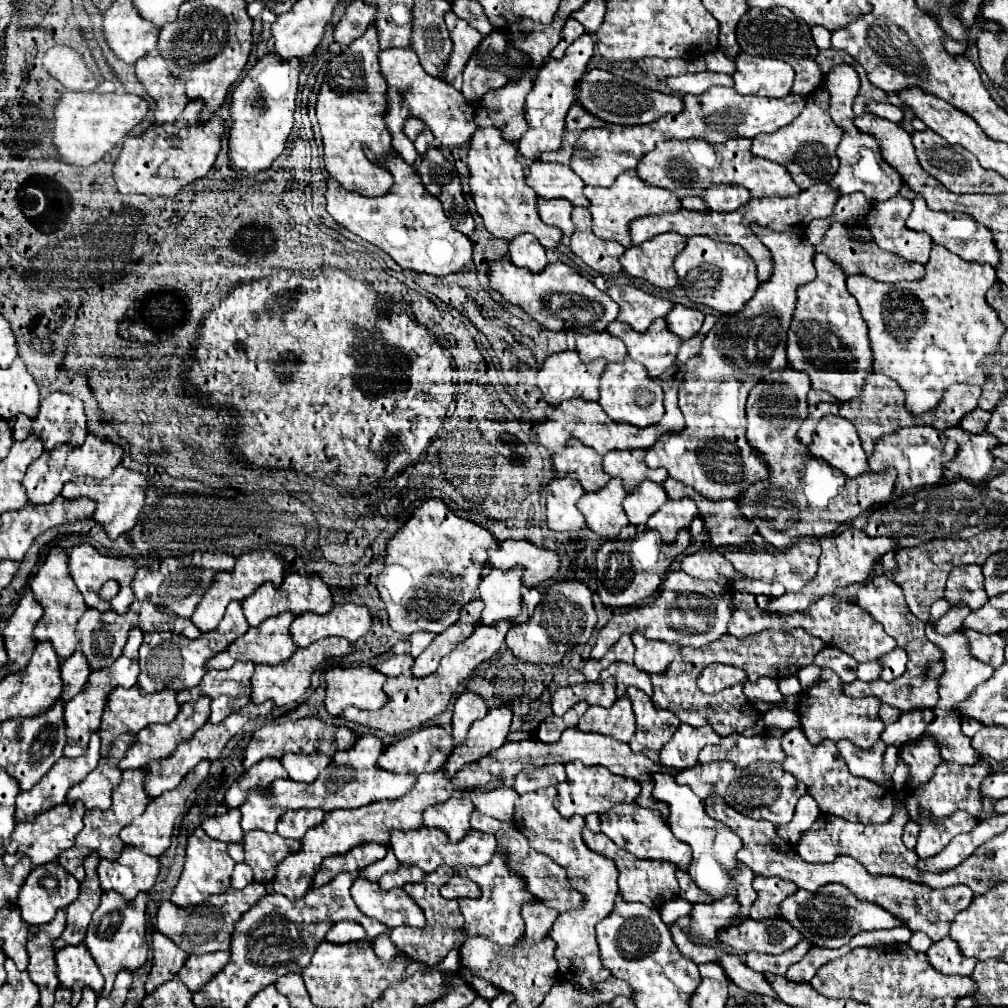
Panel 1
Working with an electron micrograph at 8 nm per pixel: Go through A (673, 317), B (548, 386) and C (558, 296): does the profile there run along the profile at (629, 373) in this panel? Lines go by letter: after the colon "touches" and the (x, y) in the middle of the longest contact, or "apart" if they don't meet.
A: apart
B: touches (599, 381)
C: apart

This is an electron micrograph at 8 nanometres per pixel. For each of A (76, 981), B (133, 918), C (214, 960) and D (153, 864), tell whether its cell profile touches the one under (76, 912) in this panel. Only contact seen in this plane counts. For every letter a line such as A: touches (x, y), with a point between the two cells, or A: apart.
A: touches (69, 944)
B: touches (92, 914)
C: apart
D: touches (97, 875)

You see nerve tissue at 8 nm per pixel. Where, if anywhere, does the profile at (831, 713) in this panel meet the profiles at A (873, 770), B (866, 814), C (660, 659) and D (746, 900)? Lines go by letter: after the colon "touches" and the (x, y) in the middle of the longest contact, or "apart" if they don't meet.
A: touches (856, 745)
B: touches (811, 741)
C: apart
D: apart

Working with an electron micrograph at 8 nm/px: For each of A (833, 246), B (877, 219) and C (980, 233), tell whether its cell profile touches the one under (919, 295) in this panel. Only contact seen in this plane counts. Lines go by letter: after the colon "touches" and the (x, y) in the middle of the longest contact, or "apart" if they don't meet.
A: touches (888, 282)
B: touches (929, 254)
C: touches (962, 257)

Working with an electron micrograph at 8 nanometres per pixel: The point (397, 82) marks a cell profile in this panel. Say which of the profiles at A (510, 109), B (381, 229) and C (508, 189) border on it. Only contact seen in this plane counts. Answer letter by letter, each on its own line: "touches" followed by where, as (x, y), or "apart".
A: touches (473, 115)
B: touches (404, 159)
C: touches (472, 132)

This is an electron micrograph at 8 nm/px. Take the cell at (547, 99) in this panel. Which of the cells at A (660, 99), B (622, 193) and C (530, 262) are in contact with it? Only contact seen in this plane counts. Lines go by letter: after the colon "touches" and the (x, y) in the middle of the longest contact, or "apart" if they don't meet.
A: touches (577, 85)
B: apart
C: apart

